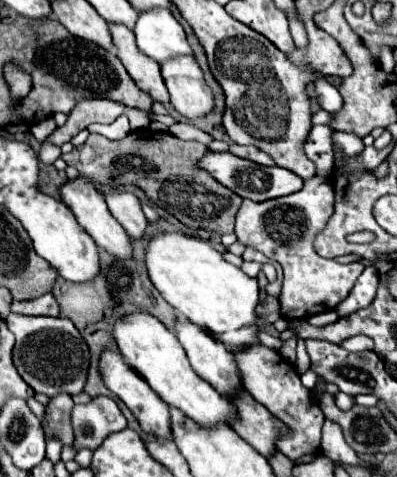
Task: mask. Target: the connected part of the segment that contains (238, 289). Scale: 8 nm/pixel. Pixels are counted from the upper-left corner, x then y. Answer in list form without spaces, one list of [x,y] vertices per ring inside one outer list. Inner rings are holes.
[[[158,232],[146,246],[146,268],[162,298],[190,322],[200,324],[200,328],[210,332],[228,350],[246,348],[258,342],[258,280],[226,262],[208,240],[180,232]]]

